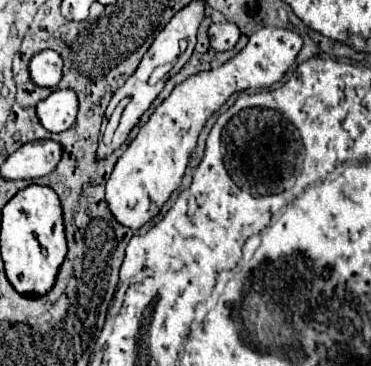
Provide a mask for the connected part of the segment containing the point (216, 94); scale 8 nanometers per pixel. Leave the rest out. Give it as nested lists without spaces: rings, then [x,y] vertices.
[[[262,27],[230,61],[216,69],[196,73],[184,83],[176,85],[170,97],[154,109],[148,123],[140,127],[136,139],[128,145],[128,149],[114,165],[114,171],[106,183],[106,201],[112,215],[130,229],[138,229],[152,217],[156,217],[160,207],[168,201],[170,193],[180,187],[188,157],[196,147],[206,119],[214,111],[218,111],[232,93],[270,87],[278,83],[284,73],[294,65],[300,49],[302,39],[298,33],[290,29]]]

